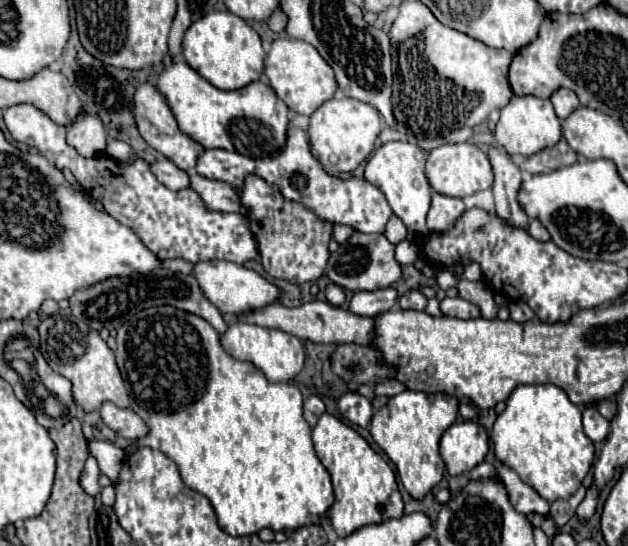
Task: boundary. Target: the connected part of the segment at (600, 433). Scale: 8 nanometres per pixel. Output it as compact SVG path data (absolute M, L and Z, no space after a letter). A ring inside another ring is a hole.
M589 407L589 409L583 409L583 429L591 441L601 443L609 435L609 421L603 415L599 415L597 409Z

